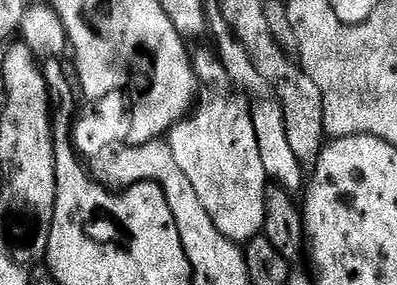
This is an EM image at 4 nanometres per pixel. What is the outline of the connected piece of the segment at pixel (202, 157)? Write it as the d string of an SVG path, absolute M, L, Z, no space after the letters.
M219 92L216 96L205 97L200 108L198 105L190 115L171 129L169 143L171 151L175 154L175 161L195 187L195 193L201 198L207 212L215 219L215 225L220 228L224 236L236 242L250 242L264 231L269 197L269 187L267 188L269 173L263 165L263 156L259 152L256 117L251 117L251 108L247 105L248 97L238 95Z

